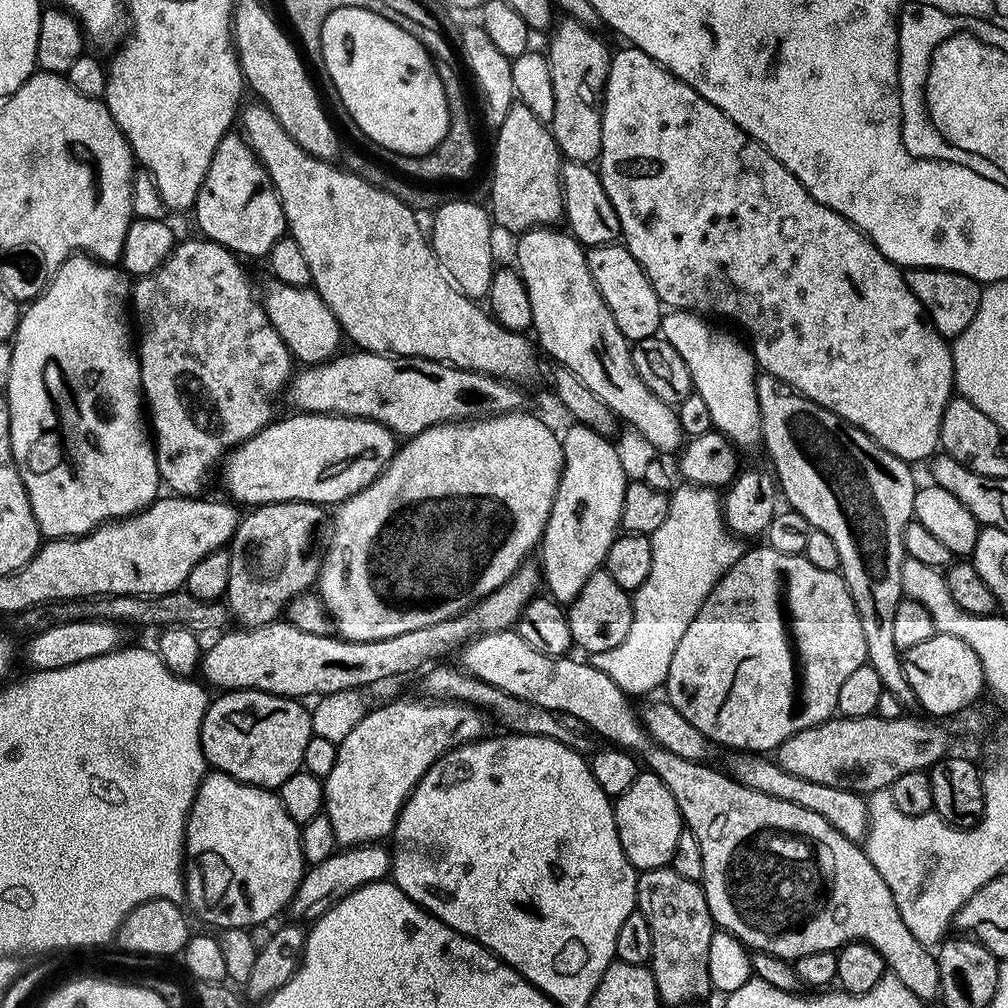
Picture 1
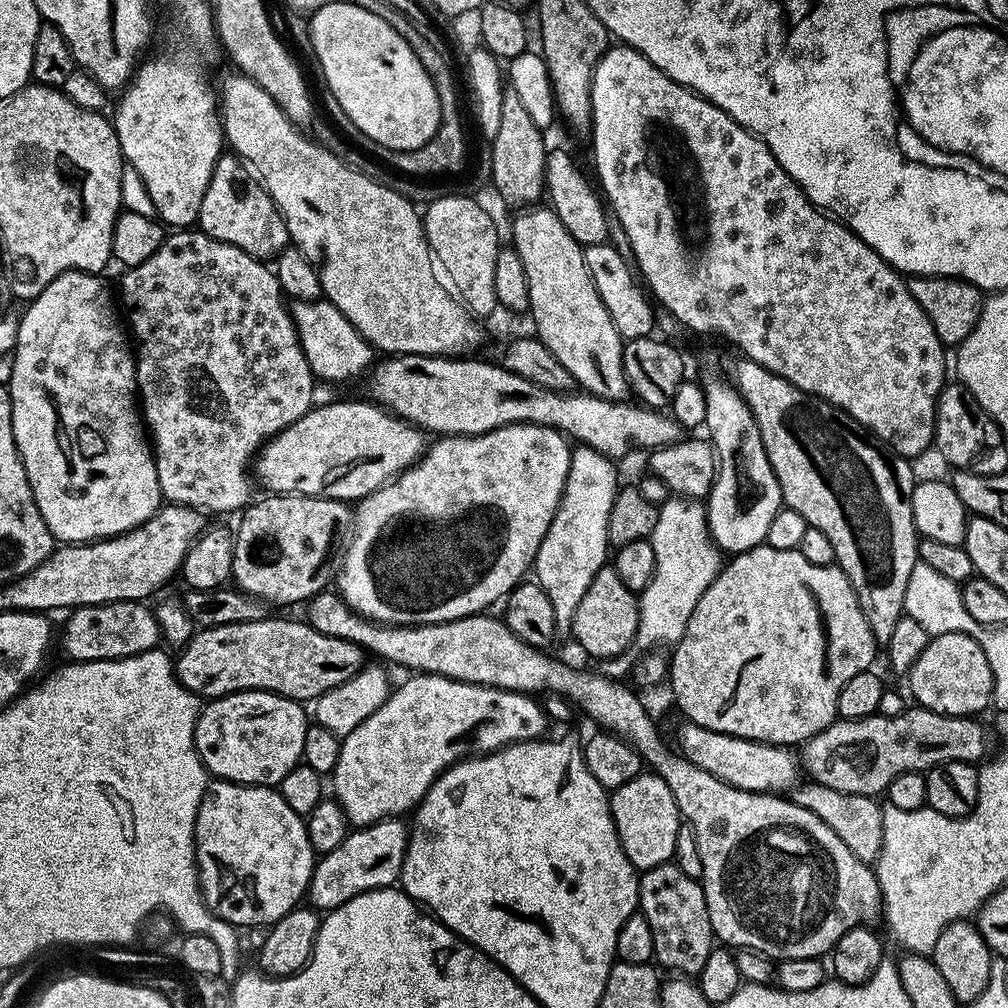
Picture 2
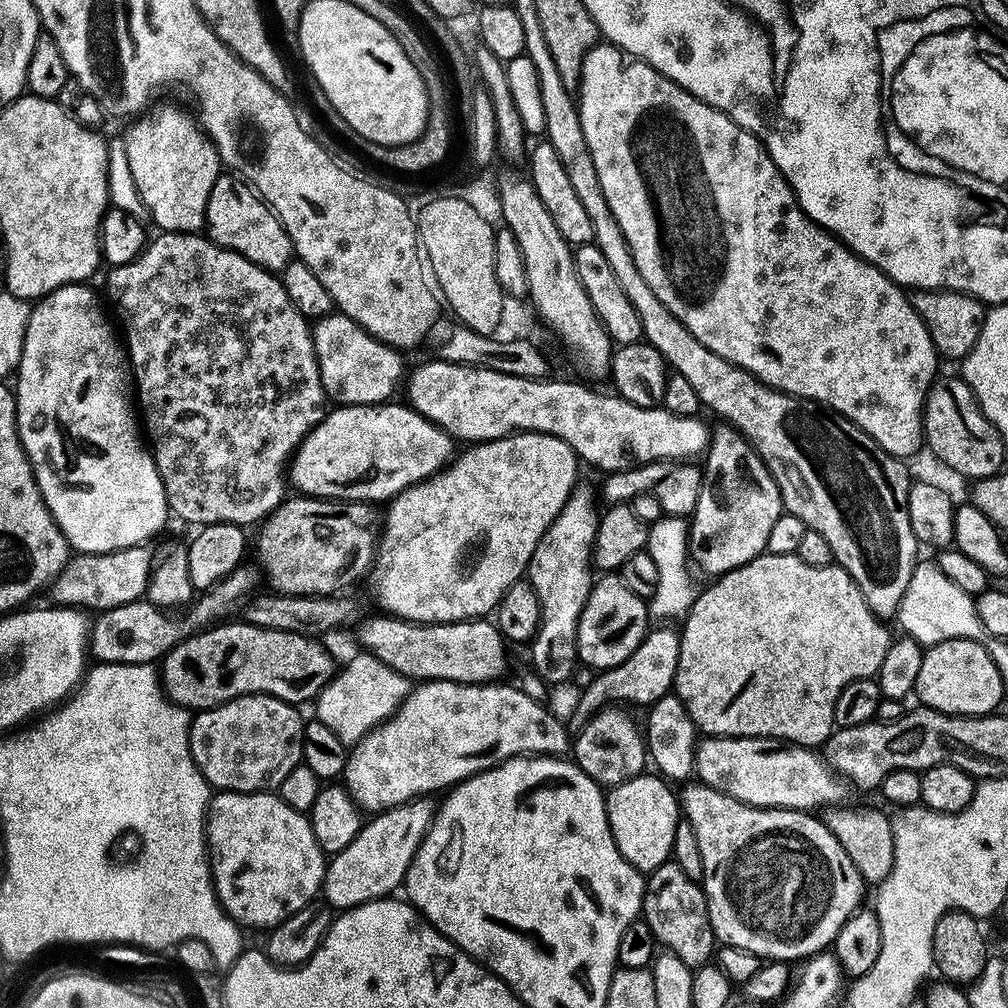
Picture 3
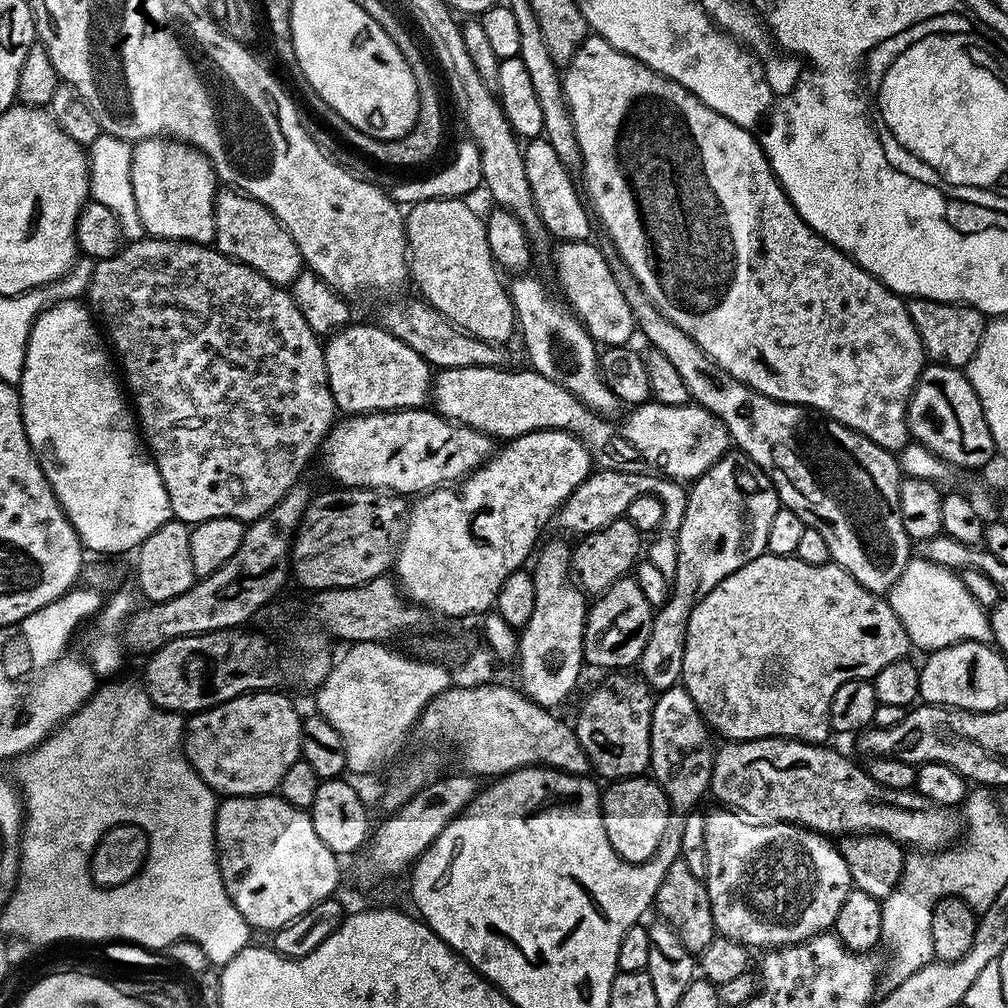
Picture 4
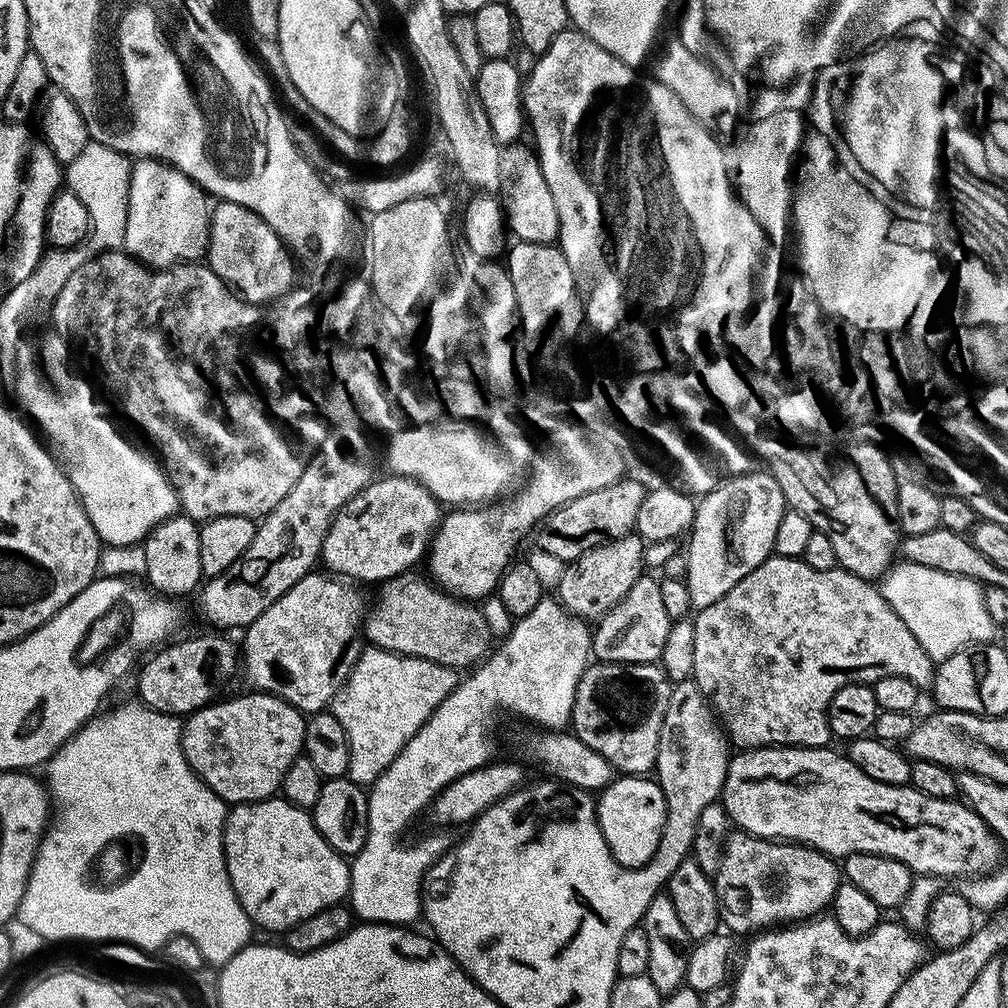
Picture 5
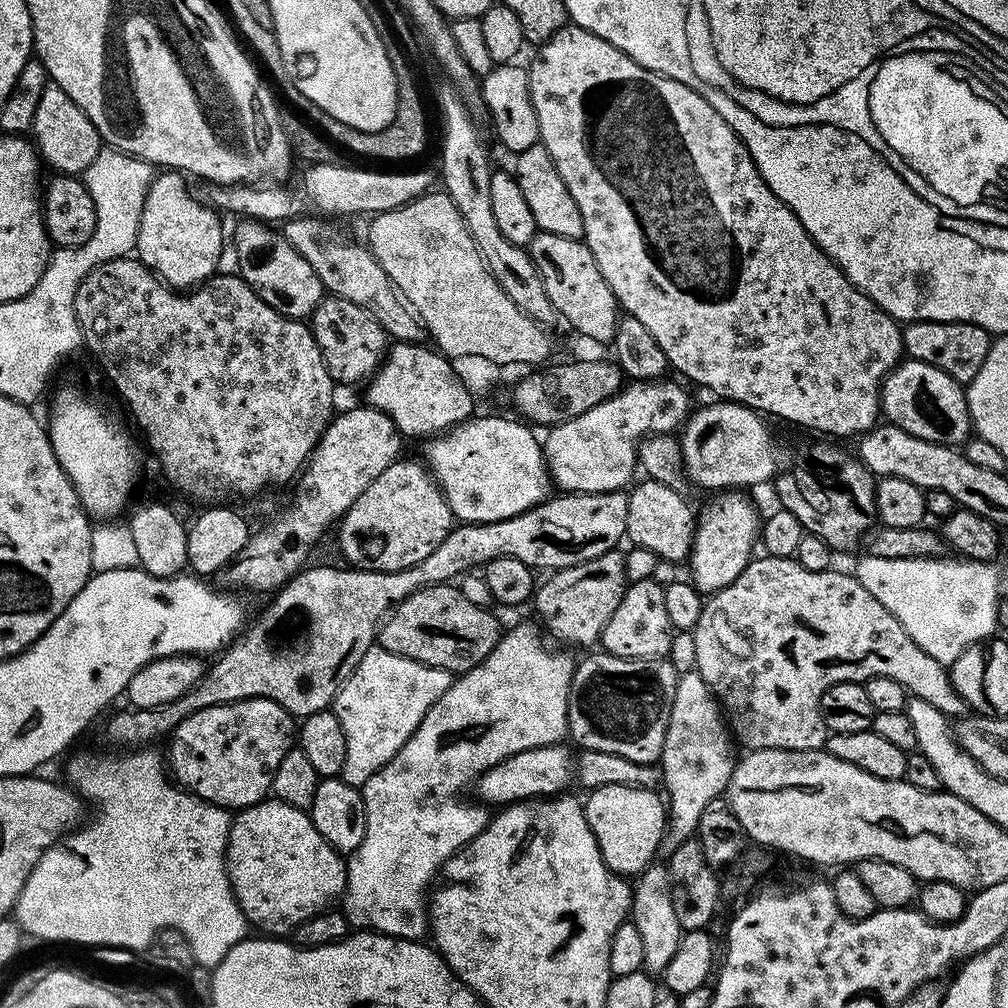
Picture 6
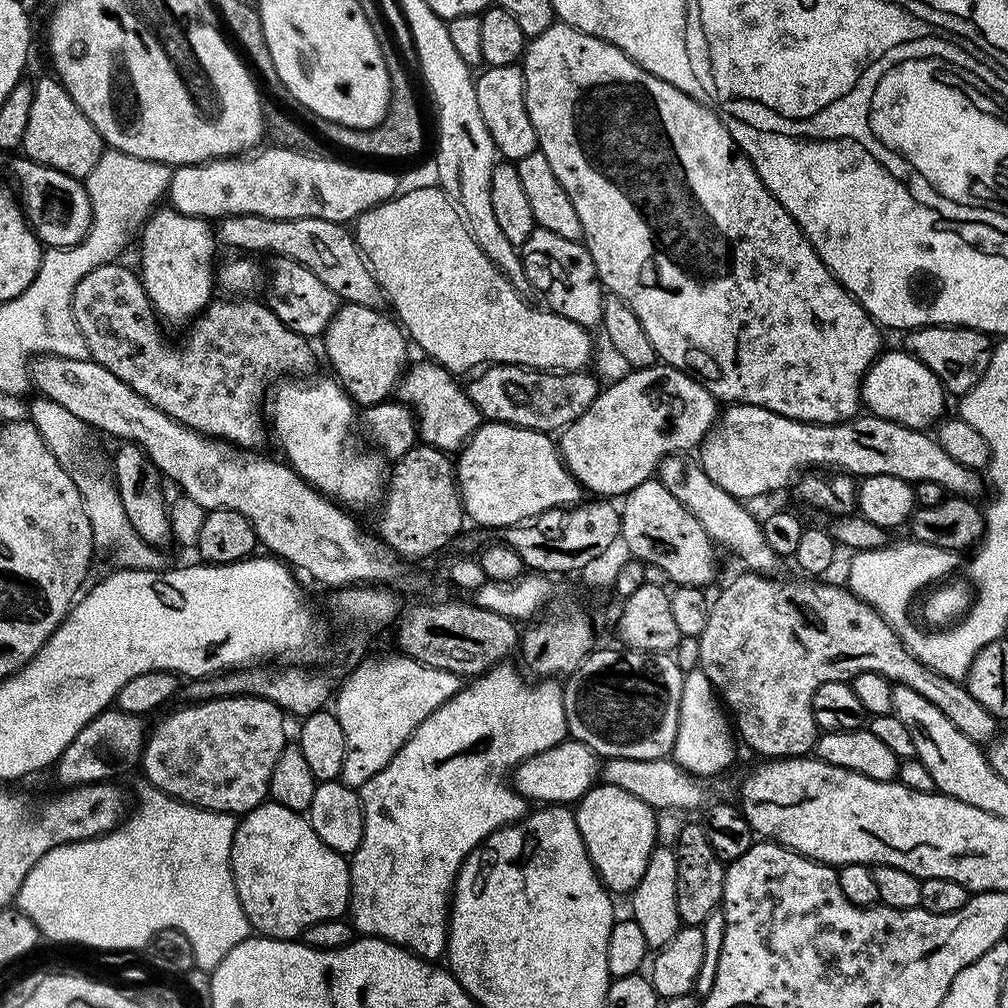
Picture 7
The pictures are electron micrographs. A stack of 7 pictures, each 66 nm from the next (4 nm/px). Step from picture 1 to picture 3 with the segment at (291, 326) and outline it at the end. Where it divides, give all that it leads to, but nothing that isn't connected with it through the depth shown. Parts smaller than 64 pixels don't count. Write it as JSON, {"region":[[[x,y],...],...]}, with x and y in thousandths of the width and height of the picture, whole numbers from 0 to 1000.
{"region":[[[326,312],[316,314],[309,322],[310,338],[317,364],[317,374],[321,384],[321,392],[334,402],[343,401],[379,401],[390,396],[393,384],[398,384],[403,373],[401,357],[394,346],[388,345],[378,337],[372,337],[359,323],[352,321],[347,314],[340,312]]]}

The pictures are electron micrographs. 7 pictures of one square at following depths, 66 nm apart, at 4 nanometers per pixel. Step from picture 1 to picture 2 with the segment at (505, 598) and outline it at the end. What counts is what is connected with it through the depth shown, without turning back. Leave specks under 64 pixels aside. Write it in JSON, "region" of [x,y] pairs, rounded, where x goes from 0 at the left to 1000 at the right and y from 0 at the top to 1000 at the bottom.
{"region":[[[259,613],[203,622],[188,636],[182,648],[183,655],[174,656],[175,672],[182,683],[188,683],[199,692],[227,690],[233,687],[271,687],[289,694],[310,696],[332,682],[339,681],[362,662],[363,647],[356,639],[350,639],[344,633],[319,629],[309,619],[298,615]]]}

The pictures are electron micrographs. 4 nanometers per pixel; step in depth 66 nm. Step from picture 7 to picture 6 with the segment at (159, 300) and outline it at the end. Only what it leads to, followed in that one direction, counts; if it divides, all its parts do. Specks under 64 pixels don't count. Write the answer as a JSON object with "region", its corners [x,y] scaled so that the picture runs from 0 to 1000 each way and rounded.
{"region":[[[163,169],[154,176],[144,194],[133,247],[137,257],[172,288],[193,287],[195,284],[201,283],[203,278],[215,273],[217,266],[214,265],[217,264],[218,253],[222,250],[222,238],[224,242],[224,230],[222,234],[222,226],[218,223],[217,216],[214,215],[217,213],[205,201],[197,202],[190,195],[186,181],[188,182],[175,169]]]}

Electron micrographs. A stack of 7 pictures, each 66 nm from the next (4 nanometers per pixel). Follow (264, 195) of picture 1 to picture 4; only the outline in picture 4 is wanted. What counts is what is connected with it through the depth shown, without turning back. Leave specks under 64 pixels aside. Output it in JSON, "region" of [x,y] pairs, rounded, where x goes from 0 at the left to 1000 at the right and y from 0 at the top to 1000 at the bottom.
{"region":[[[229,185],[214,191],[212,228],[214,249],[238,262],[248,264],[270,282],[289,283],[290,278],[296,276],[296,272],[303,265],[292,236],[278,223],[276,215],[251,194],[244,194]]]}

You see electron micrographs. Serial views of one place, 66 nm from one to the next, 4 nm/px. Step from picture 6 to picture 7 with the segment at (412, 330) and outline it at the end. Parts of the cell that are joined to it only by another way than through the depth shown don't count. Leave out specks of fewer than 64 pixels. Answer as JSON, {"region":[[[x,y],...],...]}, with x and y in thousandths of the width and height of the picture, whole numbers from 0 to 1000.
{"region":[[[222,214],[217,222],[216,238],[219,243],[239,246],[242,249],[239,251],[242,252],[271,250],[271,255],[296,260],[304,264],[304,268],[308,268],[312,276],[317,277],[322,284],[327,284],[334,299],[368,306],[378,301],[379,291],[373,277],[353,242],[352,233],[342,223],[327,220],[323,216],[269,218],[263,214]]]}

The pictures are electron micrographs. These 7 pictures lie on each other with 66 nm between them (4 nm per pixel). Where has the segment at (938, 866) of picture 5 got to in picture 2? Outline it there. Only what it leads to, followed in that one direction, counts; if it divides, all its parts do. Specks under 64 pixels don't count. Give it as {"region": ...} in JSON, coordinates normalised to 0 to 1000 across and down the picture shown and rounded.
{"region":[[[679,716],[676,719],[671,726],[671,734],[675,737],[674,748],[688,760],[700,764],[700,768],[708,768],[708,772],[741,786],[778,788],[782,781],[785,783],[791,777],[792,754],[789,749],[786,751],[782,747],[785,745],[781,741],[751,738],[749,734],[712,728],[691,718]]]}

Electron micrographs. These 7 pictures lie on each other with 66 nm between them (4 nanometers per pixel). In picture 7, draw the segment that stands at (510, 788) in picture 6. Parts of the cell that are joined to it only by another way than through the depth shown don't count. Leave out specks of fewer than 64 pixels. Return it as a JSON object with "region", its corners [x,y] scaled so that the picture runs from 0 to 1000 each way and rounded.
{"region":[[[561,732],[556,738],[546,740],[546,744],[519,754],[510,763],[510,781],[524,796],[536,794],[532,796],[540,800],[567,800],[589,781],[596,766],[596,755],[585,740]]]}

